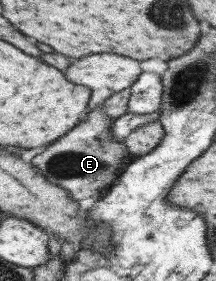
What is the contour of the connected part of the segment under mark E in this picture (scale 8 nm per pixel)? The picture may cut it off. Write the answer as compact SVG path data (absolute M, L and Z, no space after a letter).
M102 105L95 106L66 136L52 142L46 150L35 155L31 163L48 182L66 188L74 201L95 197L120 175L122 160L129 153L123 141L115 141L111 137L109 128L112 122L113 118L103 111Z

